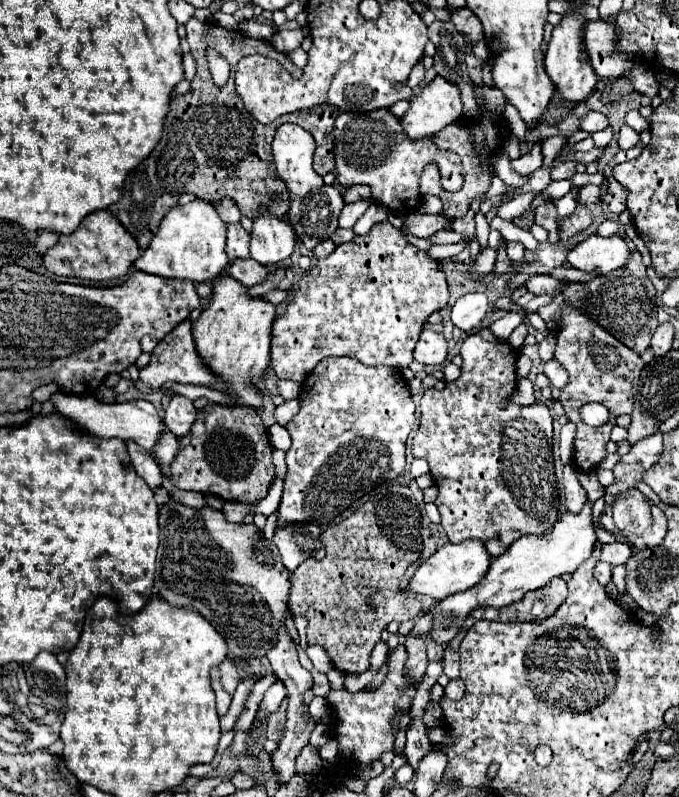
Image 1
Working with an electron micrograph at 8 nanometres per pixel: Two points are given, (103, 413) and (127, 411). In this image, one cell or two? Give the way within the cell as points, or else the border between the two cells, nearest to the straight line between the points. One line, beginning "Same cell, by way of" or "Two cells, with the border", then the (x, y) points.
Same cell, by way of (115, 409)

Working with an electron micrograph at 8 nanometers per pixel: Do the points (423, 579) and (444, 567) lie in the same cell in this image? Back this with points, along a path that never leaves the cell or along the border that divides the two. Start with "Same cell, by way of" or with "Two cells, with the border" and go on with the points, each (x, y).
Same cell, by way of (434, 578)

